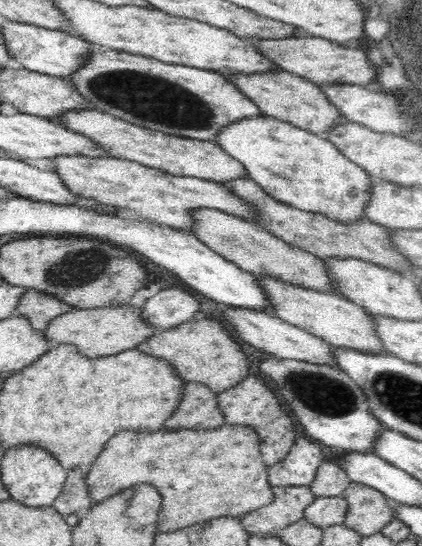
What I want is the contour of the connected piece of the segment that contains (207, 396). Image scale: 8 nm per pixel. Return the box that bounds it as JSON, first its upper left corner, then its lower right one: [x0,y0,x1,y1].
[166,382,224,429]

